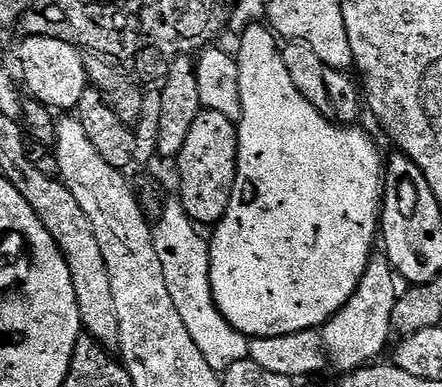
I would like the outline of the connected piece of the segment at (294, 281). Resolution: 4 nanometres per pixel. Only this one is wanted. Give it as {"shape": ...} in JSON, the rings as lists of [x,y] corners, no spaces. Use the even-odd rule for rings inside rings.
{"shape":[[[257,24],[246,28],[238,38],[238,52],[234,57],[238,64],[238,92],[242,96],[242,112],[238,119],[238,160],[236,161],[236,179],[230,196],[230,204],[226,208],[226,216],[217,222],[210,234],[208,255],[210,256],[210,284],[216,307],[222,312],[229,324],[240,334],[247,334],[249,339],[269,338],[270,336],[286,336],[290,332],[302,332],[323,327],[335,314],[344,307],[346,300],[354,296],[358,288],[358,280],[362,280],[362,272],[366,272],[366,264],[372,259],[374,247],[378,242],[380,229],[380,208],[384,192],[385,163],[380,162],[380,154],[372,143],[372,138],[364,130],[356,130],[352,124],[337,124],[330,120],[325,111],[314,108],[298,88],[294,88],[294,80],[290,80],[290,72],[286,72],[284,55],[277,35],[267,25]]]}

